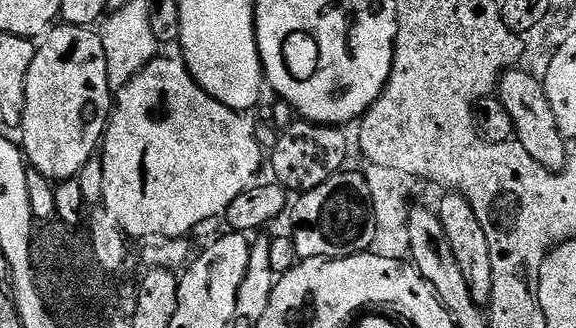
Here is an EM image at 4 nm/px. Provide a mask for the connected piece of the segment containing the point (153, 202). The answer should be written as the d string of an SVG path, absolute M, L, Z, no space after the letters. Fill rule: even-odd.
M165 54L151 60L148 66L144 66L140 70L140 74L136 74L125 86L117 89L116 103L110 114L110 125L107 126L106 135L100 145L100 159L104 170L102 204L116 218L126 236L143 238L150 234L160 234L186 238L191 235L189 232L193 228L198 228L201 224L216 219L217 216L219 219L225 213L226 207L232 202L232 198L236 198L236 194L240 194L246 188L251 187L255 183L254 175L261 168L264 168L264 152L262 156L262 148L258 145L257 138L254 137L254 128L246 119L247 117L243 113L234 112L228 106L216 102L216 98L209 96L192 78L192 74L182 59L174 57L173 60L172 57L165 56Z

